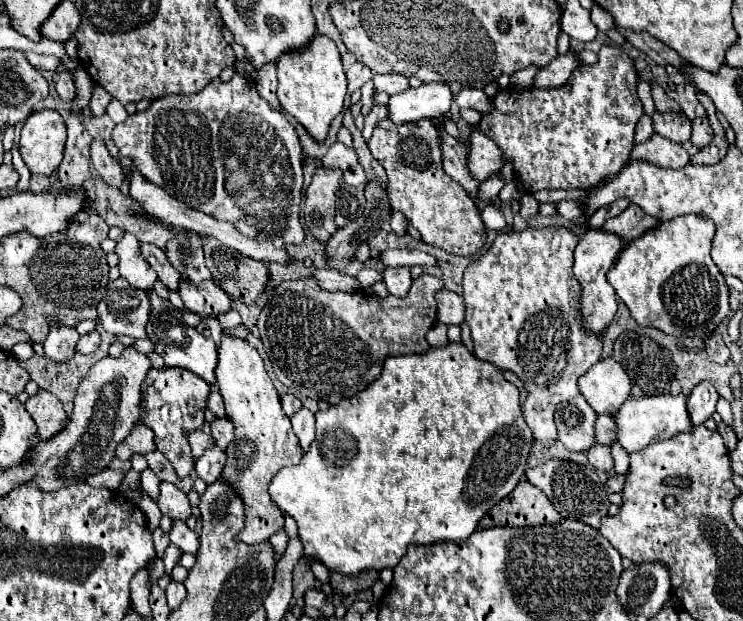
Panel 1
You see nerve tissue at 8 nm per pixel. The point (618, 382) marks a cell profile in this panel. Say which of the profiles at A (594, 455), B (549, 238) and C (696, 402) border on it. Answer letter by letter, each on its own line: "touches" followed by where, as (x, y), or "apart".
A: apart
B: touches (583, 375)
C: apart

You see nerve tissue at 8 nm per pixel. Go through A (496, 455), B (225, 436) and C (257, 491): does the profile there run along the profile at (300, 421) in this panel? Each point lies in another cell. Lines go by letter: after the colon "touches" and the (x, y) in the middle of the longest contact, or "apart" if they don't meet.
A: touches (314, 434)
B: apart
C: touches (295, 435)

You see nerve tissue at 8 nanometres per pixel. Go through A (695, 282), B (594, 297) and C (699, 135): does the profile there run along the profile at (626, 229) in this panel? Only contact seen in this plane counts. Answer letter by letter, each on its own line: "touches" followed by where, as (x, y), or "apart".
A: touches (643, 232)
B: touches (614, 232)
C: apart

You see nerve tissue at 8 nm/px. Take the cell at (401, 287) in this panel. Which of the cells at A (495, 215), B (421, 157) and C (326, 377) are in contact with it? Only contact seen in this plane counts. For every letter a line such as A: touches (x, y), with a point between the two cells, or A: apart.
A: apart
B: apart
C: touches (406, 295)

